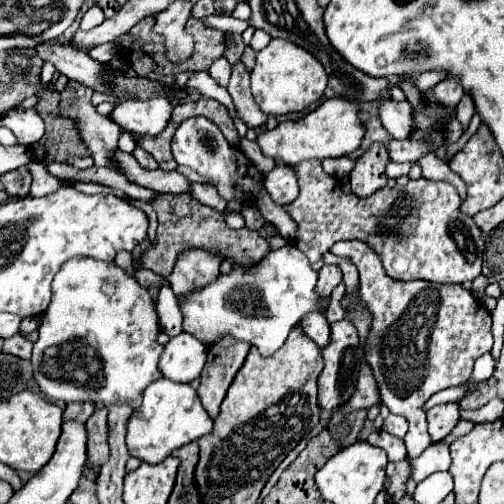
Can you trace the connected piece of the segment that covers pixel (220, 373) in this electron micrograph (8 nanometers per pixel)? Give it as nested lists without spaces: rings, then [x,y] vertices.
[[[224,335],[218,343],[208,347],[208,361],[200,377],[198,395],[212,419],[218,417],[220,403],[224,401],[234,375],[242,367],[248,349],[248,343],[230,339],[230,335]]]

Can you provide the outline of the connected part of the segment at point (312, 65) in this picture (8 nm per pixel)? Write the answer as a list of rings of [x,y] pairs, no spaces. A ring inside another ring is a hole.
[[[272,39],[268,47],[256,55],[256,67],[252,69],[252,95],[264,113],[286,115],[292,111],[302,111],[322,97],[326,85],[328,75],[322,63],[288,39]]]

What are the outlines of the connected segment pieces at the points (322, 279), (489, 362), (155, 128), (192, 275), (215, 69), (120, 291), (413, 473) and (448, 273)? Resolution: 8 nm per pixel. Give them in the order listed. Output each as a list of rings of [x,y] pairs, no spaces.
[[[324,265],[320,271],[318,271],[318,285],[316,285],[316,289],[318,289],[318,293],[322,295],[322,297],[328,297],[330,295],[330,291],[342,281],[342,271],[340,271],[340,267],[338,265]]]
[[[488,351],[488,353],[484,353],[482,357],[476,359],[474,371],[472,371],[472,379],[470,379],[468,383],[480,383],[480,381],[486,381],[486,379],[490,379],[492,371],[494,371],[494,357],[492,357],[492,353]]]
[[[150,99],[150,101],[122,101],[108,115],[120,129],[142,133],[142,135],[158,135],[172,113],[172,103],[168,99]]]
[[[190,249],[180,253],[168,281],[174,295],[182,299],[190,291],[214,283],[214,279],[218,279],[218,273],[220,273],[218,255],[210,255],[208,251],[202,249]]]
[[[224,57],[216,59],[216,61],[212,63],[212,67],[210,67],[210,75],[212,75],[212,79],[214,79],[218,85],[228,87],[228,81],[230,81],[230,63],[228,63]]]
[[[74,257],[62,265],[52,283],[52,303],[40,325],[40,337],[34,343],[32,367],[34,379],[40,391],[52,401],[92,401],[110,407],[114,403],[130,403],[134,411],[142,405],[144,389],[164,377],[158,369],[158,359],[164,347],[158,343],[158,313],[148,289],[126,275],[114,263],[102,263],[98,259]]]
[[[442,441],[440,443],[434,443],[420,457],[408,459],[408,463],[410,463],[410,477],[416,483],[420,483],[422,479],[426,479],[428,475],[432,475],[436,471],[448,471],[450,469],[448,445],[442,443]]]
[[[318,159],[302,161],[296,165],[300,195],[296,201],[284,205],[284,211],[298,223],[298,235],[294,245],[304,251],[310,265],[318,271],[324,261],[322,255],[330,251],[330,247],[340,239],[360,239],[370,243],[380,255],[386,267],[386,273],[394,279],[426,279],[434,283],[466,283],[474,281],[482,271],[482,259],[486,251],[486,241],[480,227],[474,223],[470,215],[460,211],[460,197],[454,185],[446,181],[430,181],[430,179],[414,179],[406,187],[382,187],[370,197],[358,197],[354,193],[342,193],[340,181],[322,171]]]

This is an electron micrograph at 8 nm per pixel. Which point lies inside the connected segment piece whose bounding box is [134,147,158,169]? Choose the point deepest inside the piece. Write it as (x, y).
(145, 159)

